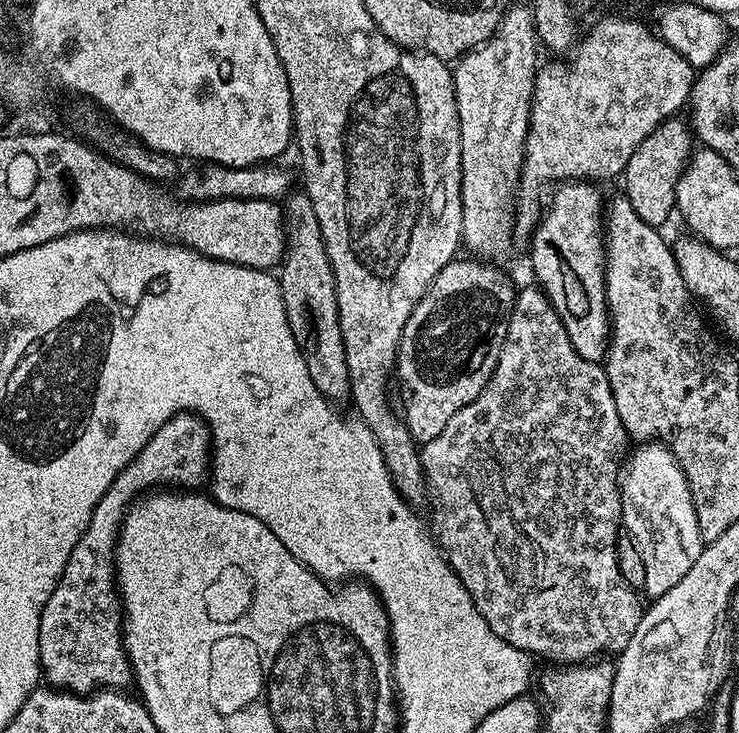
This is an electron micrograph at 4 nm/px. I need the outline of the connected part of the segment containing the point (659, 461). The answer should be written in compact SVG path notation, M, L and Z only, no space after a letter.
M644 442L634 448L627 453L620 473L620 522L646 566L643 595L655 598L666 594L690 571L706 542L698 530L690 486L669 448L659 442Z

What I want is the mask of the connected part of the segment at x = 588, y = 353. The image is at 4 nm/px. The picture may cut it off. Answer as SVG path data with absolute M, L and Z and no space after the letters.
M564 182L552 196L531 237L532 272L553 310L566 326L570 346L586 362L600 364L608 354L610 321L604 289L602 200L592 182Z

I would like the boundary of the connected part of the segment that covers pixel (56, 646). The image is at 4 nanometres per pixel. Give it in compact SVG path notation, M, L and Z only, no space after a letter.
M181 412L172 416L146 442L144 447L128 465L114 478L114 482L102 494L98 506L93 510L88 529L74 546L68 564L50 594L40 615L38 626L38 646L40 647L40 670L43 679L51 687L65 692L91 694L101 686L108 690L123 689L123 684L131 685L132 664L124 653L124 634L122 631L122 605L116 583L116 542L120 538L120 525L124 523L124 513L141 494L149 490L160 490L167 486L172 490L196 490L199 484L209 479L212 433L199 416Z

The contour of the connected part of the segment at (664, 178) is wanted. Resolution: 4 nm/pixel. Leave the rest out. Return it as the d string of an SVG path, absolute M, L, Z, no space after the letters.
M669 118L644 139L626 164L622 175L623 195L627 196L630 206L634 206L634 214L651 228L664 226L674 216L678 178L684 173L693 151L694 136L689 125L685 121L683 124L680 118Z

